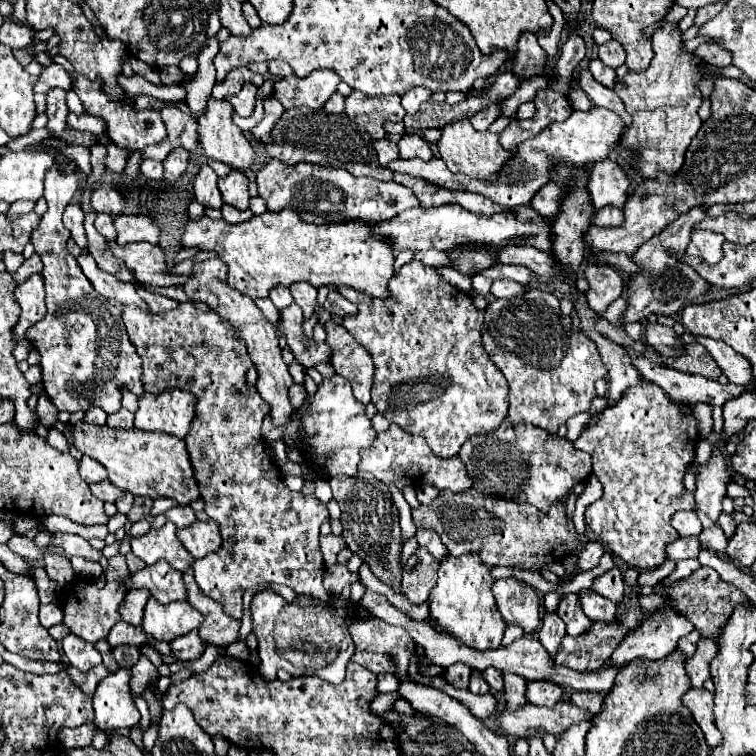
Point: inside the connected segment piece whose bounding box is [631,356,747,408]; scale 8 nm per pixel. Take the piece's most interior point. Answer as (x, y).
(682, 388)

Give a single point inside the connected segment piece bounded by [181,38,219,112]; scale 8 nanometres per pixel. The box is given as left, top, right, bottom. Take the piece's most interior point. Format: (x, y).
(200, 87)

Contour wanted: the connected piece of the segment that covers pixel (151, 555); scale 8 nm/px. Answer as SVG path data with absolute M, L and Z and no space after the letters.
M167 522L163 528L151 528L151 532L143 534L143 536L135 536L131 540L131 550L145 564L155 564L157 560L167 560L175 570L183 572L195 560L181 546L175 532L177 532L177 526L173 522Z

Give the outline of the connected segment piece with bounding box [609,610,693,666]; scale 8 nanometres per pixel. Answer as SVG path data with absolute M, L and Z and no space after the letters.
M661 614L661 618L653 618L653 622L645 622L641 630L633 630L621 646L611 654L609 662L625 666L633 660L661 660L675 650L679 638L687 636L693 630L687 618L677 618L677 614Z

